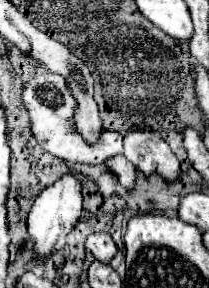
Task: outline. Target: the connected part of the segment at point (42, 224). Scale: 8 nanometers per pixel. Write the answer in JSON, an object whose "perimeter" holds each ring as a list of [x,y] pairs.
{"perimeter":[[[64,176],[62,180],[58,180],[56,184],[52,184],[50,188],[42,190],[42,194],[38,196],[38,200],[34,202],[30,214],[28,214],[28,234],[36,244],[36,252],[38,256],[48,256],[52,246],[56,244],[60,234],[68,234],[82,212],[82,194],[80,194],[80,184],[76,178],[72,176]]]}

